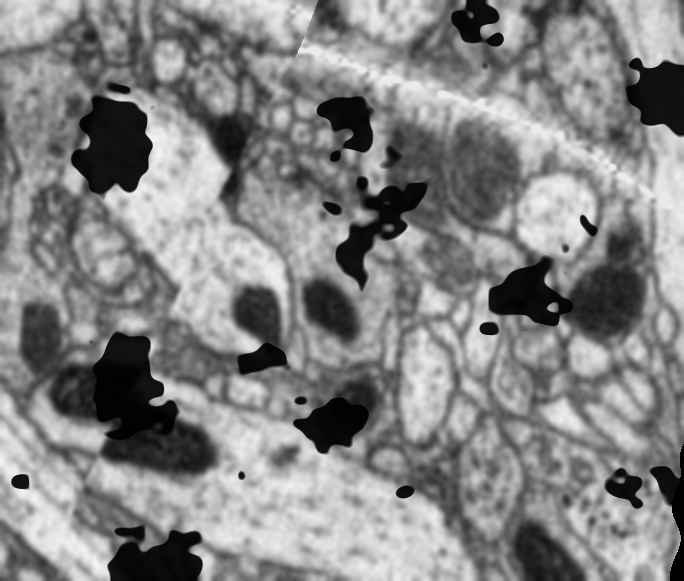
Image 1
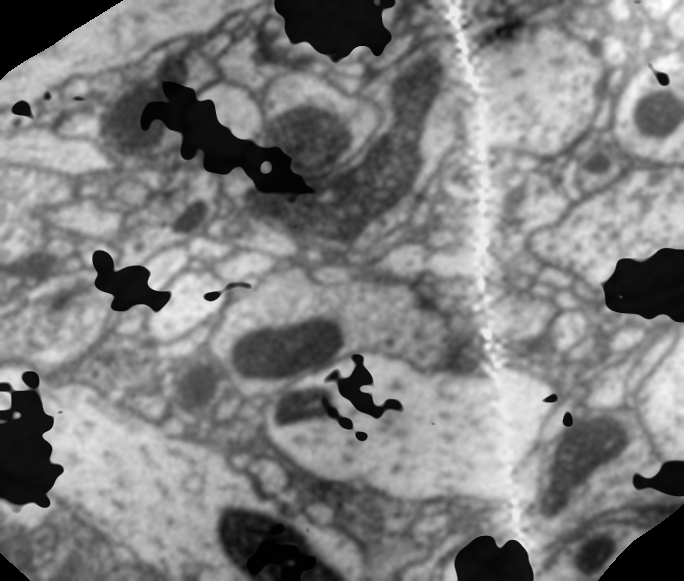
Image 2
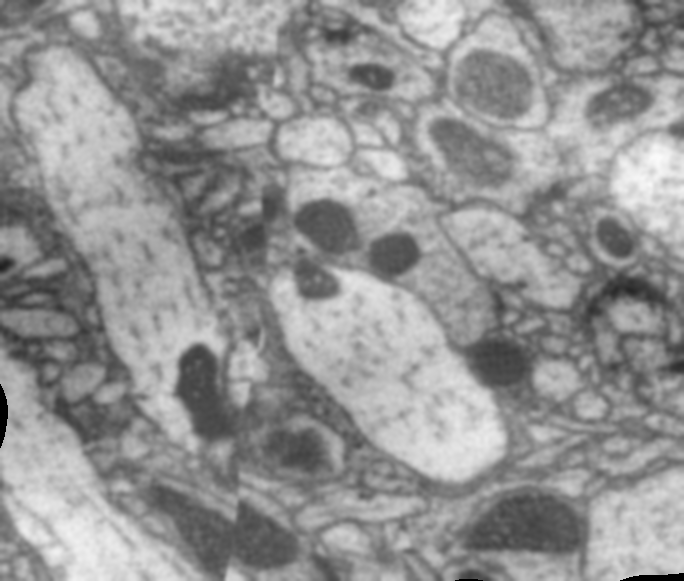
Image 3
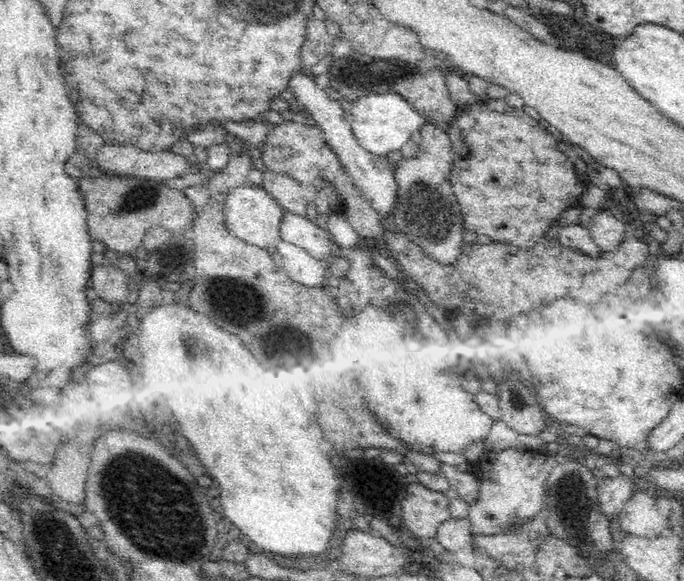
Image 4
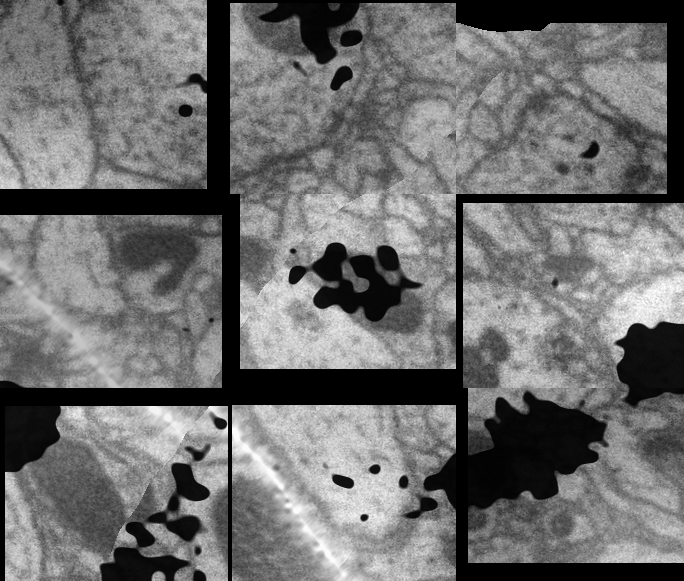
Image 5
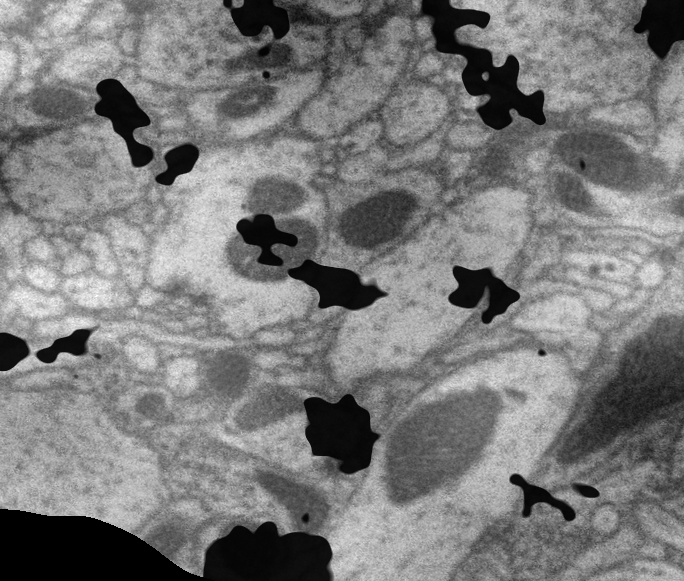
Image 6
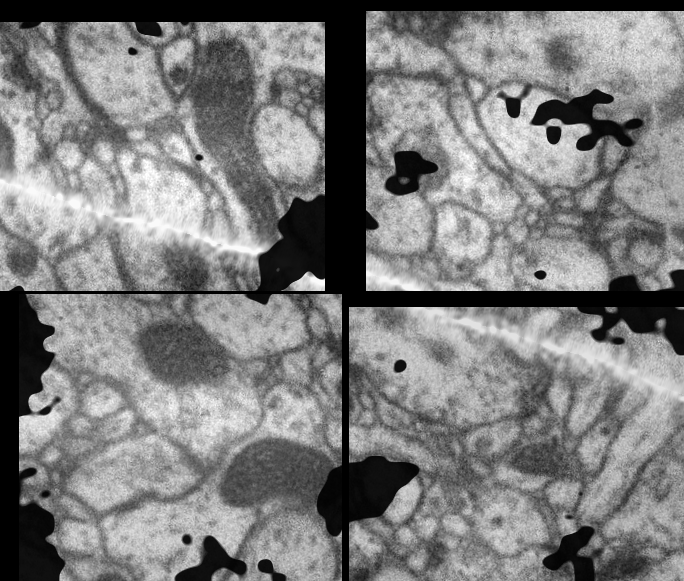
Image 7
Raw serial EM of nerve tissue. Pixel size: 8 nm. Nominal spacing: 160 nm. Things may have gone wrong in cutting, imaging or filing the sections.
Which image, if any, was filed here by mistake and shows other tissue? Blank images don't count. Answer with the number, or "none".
7

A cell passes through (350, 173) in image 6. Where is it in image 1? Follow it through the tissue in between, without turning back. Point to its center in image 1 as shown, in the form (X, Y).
(434, 302)

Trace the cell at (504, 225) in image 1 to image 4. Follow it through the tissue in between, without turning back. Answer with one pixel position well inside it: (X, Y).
(427, 214)

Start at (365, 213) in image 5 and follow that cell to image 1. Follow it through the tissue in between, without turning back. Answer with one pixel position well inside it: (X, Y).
(426, 377)

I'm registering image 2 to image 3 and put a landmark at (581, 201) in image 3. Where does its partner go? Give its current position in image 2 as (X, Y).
(446, 176)

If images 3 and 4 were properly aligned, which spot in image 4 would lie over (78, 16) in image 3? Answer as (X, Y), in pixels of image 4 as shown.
(52, 7)

